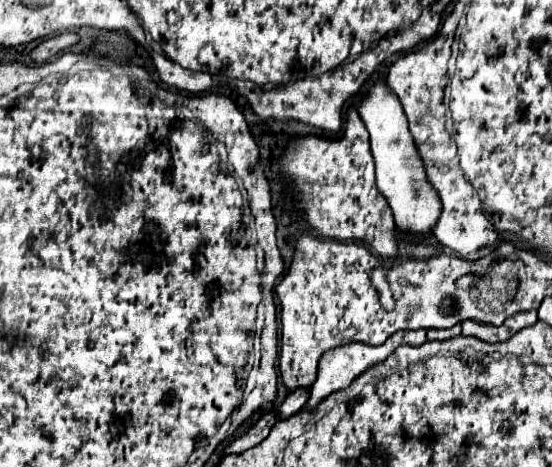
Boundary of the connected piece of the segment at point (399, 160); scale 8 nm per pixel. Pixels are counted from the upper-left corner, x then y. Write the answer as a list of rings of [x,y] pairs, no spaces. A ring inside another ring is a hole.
[[[376,83],[370,93],[366,93],[358,101],[358,113],[370,133],[372,157],[376,161],[376,183],[378,191],[386,197],[394,221],[402,231],[410,233],[430,233],[430,225],[438,221],[438,213],[442,205],[438,205],[438,197],[434,197],[434,189],[426,185],[426,173],[422,173],[422,165],[418,165],[418,153],[414,153],[414,141],[410,141],[410,131],[406,129],[406,115],[402,113],[402,105],[388,91],[386,83]]]

